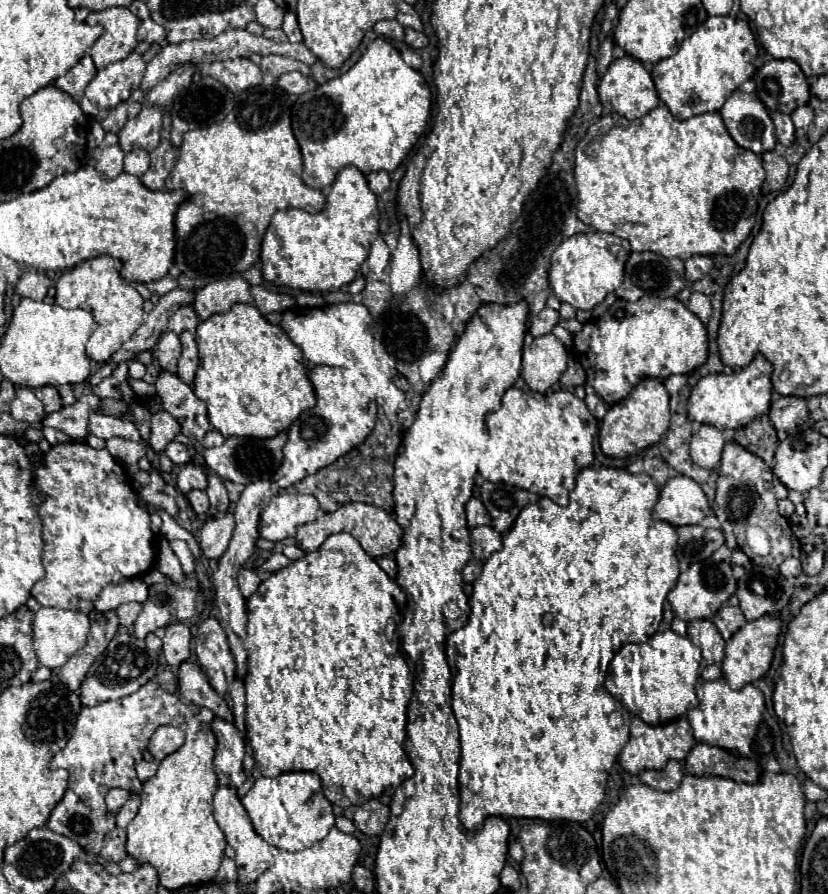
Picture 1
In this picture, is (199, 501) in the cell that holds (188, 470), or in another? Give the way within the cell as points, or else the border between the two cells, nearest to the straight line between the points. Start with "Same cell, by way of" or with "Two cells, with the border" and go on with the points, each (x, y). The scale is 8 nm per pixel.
Two cells, with the border (186, 494), (188, 494), (191, 490), (194, 489), (206, 490)

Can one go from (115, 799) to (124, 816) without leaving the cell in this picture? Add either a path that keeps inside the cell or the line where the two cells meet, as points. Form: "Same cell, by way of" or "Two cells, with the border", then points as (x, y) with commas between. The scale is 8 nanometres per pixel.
Two cells, with the border (115, 814), (122, 808), (122, 805), (124, 805), (124, 803), (128, 801), (131, 793)

